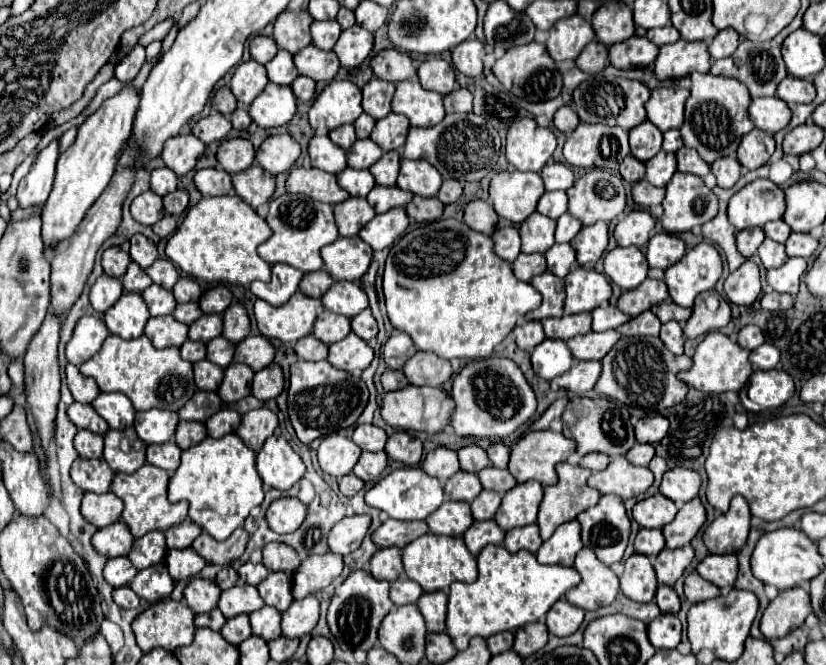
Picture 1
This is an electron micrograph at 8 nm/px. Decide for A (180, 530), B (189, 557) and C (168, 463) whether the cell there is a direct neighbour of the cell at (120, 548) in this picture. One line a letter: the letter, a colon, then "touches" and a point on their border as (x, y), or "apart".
A: apart
B: apart
C: apart

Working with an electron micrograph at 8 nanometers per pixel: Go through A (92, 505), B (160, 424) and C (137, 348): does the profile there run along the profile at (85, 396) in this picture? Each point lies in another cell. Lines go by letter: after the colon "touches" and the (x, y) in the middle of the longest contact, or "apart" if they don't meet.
A: apart
B: apart
C: touches (91, 378)

